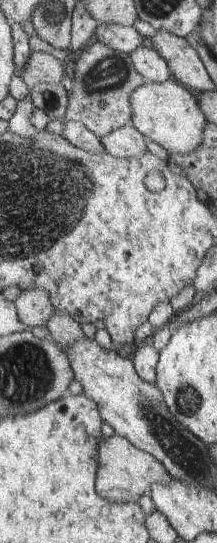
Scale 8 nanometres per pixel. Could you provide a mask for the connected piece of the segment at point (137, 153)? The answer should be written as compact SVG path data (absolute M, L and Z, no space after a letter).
M132 123L103 136L101 141L108 154L120 158L142 158L148 150L144 135Z

